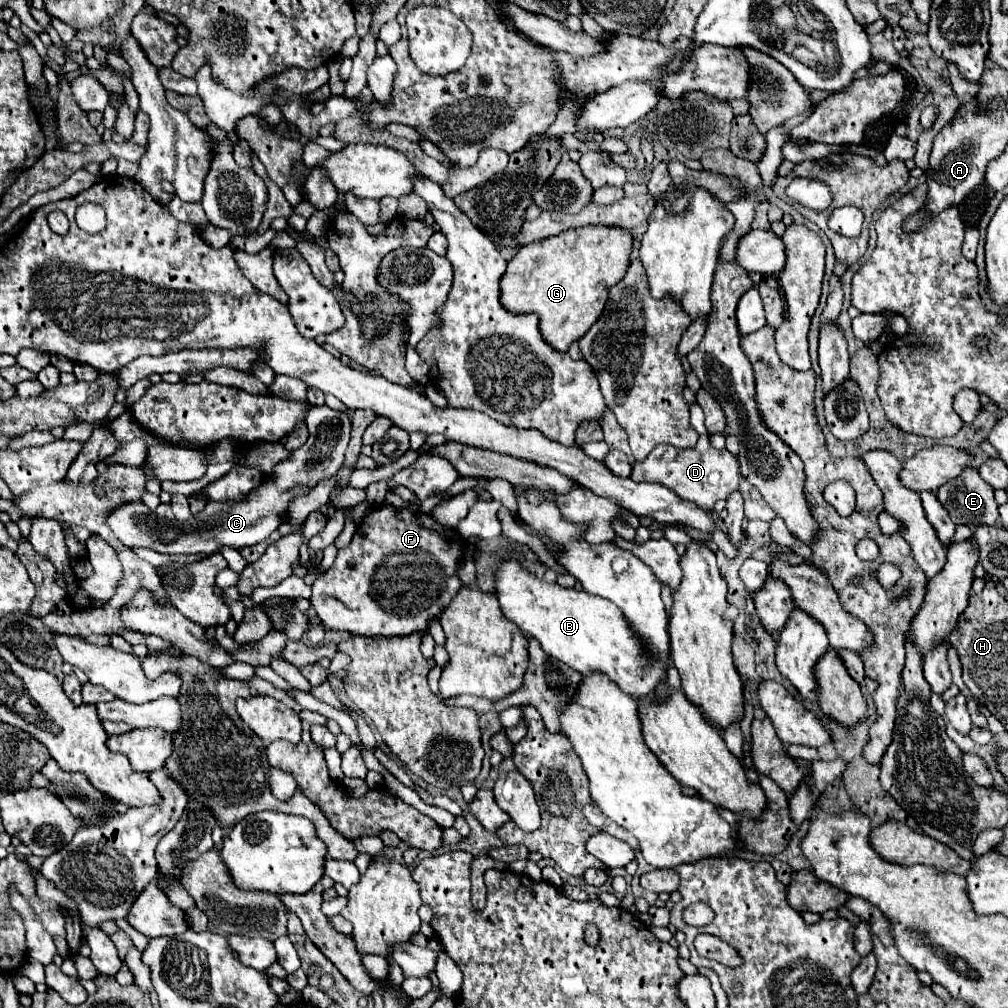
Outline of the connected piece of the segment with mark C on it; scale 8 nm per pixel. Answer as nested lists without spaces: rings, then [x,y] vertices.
[[[310,406],[308,416],[308,440],[260,482],[260,486],[248,492],[240,502],[208,502],[196,518],[186,522],[170,522],[160,518],[144,504],[126,504],[108,516],[112,532],[128,548],[150,548],[162,554],[216,554],[220,548],[244,548],[266,540],[280,524],[282,514],[288,510],[290,500],[308,494],[318,482],[334,476],[344,464],[344,452],[350,440],[350,418],[328,406]]]

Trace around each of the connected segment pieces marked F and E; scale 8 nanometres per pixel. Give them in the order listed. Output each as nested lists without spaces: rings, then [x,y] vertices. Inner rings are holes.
[[[382,502],[380,506],[372,506],[362,518],[352,542],[338,550],[332,568],[316,578],[312,584],[310,602],[326,630],[346,630],[360,636],[426,634],[428,622],[448,606],[462,586],[458,578],[458,566],[464,560],[464,552],[466,544],[454,528],[442,526],[426,512],[396,510]]]
[[[964,468],[964,472],[936,490],[938,502],[948,510],[956,524],[970,528],[998,524],[998,504],[994,500],[994,488],[982,480],[976,468]]]

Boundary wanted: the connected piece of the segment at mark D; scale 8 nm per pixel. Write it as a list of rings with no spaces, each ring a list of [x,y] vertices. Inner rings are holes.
[[[700,436],[698,444],[688,450],[674,450],[672,446],[660,444],[650,452],[650,458],[644,462],[636,462],[632,470],[632,478],[636,482],[658,482],[678,492],[680,498],[696,502],[704,510],[712,510],[716,500],[728,498],[732,490],[738,488],[740,470],[738,460],[728,450],[712,448],[708,436]]]

